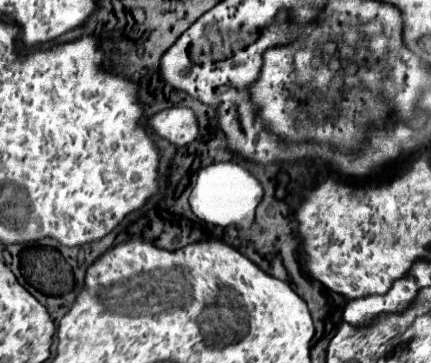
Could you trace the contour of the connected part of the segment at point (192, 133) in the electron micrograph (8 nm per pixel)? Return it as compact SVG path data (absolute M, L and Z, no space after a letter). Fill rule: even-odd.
M166 108L162 112L156 112L148 124L156 136L176 146L186 146L198 136L196 116L190 108Z

